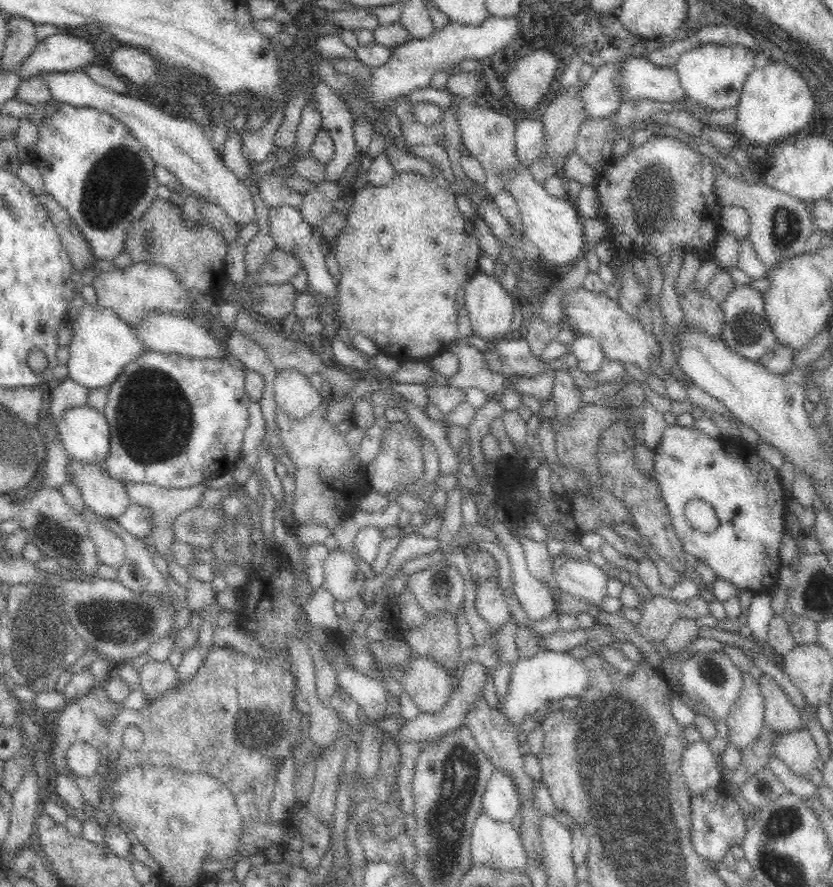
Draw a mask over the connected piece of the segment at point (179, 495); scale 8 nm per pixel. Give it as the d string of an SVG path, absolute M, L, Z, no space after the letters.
M202 483L192 488L184 489L166 489L159 486L151 486L150 484L127 484L125 485L125 490L129 497L129 505L140 505L145 508L150 508L150 511L154 513L154 517L156 517L156 527L158 528L154 530L154 536L151 536L151 543L154 543L156 550L162 555L164 561L166 561L167 574L170 574L176 582L179 582L186 588L189 574L186 573L184 568L174 559L171 521L178 516L178 514L200 506L208 487Z

